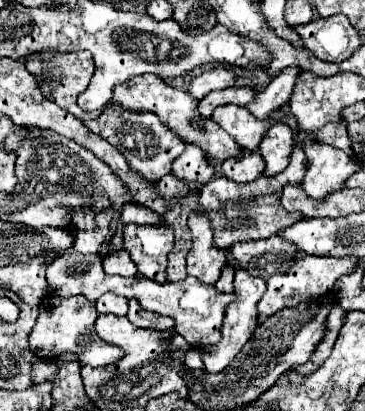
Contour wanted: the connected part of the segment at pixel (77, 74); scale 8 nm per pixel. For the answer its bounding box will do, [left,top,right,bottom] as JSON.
[46,52,102,121]

